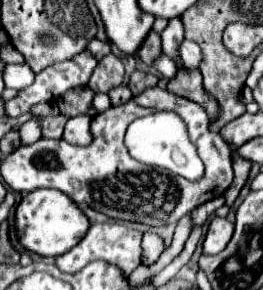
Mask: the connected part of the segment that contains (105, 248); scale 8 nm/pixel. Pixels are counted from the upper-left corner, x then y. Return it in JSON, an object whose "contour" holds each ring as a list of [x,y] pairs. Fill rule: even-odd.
{"contour":[[[94,224],[94,226],[90,226],[88,234],[78,242],[78,246],[74,246],[70,252],[56,258],[56,266],[62,272],[78,272],[88,262],[104,258],[106,262],[112,262],[112,264],[120,266],[126,274],[130,274],[140,264],[140,256],[142,256],[140,242],[142,242],[142,232],[138,232],[138,230],[126,228],[122,224]]]}

